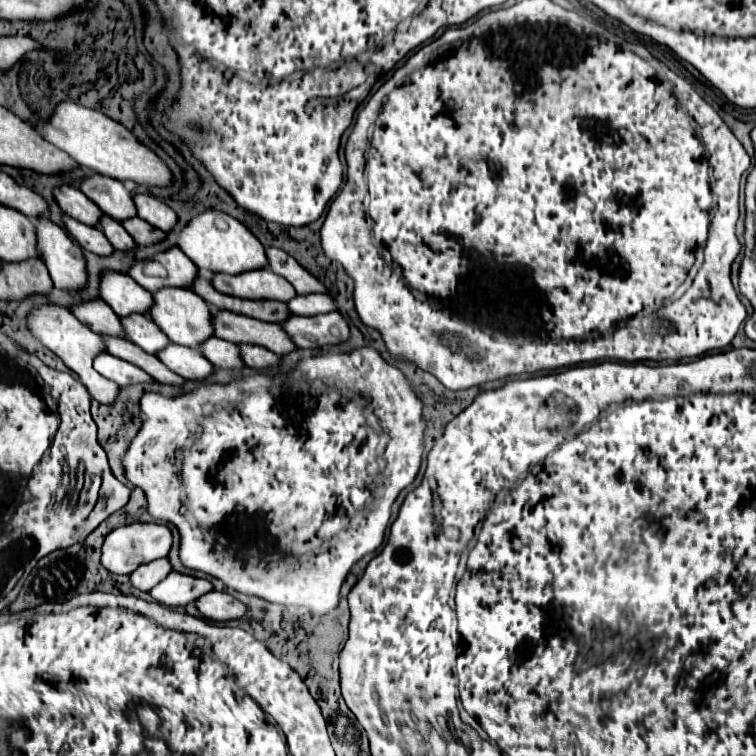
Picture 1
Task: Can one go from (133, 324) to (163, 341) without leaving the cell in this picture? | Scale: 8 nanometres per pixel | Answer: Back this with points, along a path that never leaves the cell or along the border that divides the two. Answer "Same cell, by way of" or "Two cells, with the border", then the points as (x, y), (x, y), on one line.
Same cell, by way of (135, 326)

